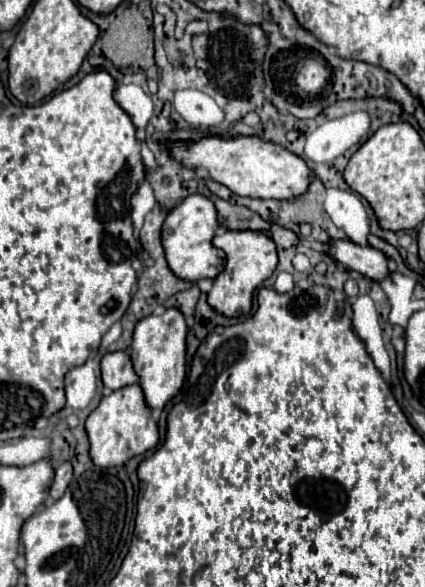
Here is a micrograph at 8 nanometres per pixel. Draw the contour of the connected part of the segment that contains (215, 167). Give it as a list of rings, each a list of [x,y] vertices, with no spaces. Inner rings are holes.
[[[205,137],[195,143],[179,143],[171,147],[171,155],[179,159],[185,167],[197,169],[205,167],[217,183],[223,183],[233,193],[243,197],[261,197],[261,199],[293,199],[307,193],[313,171],[307,163],[287,151],[281,145],[263,141],[261,137],[235,137],[235,139],[219,139]]]

